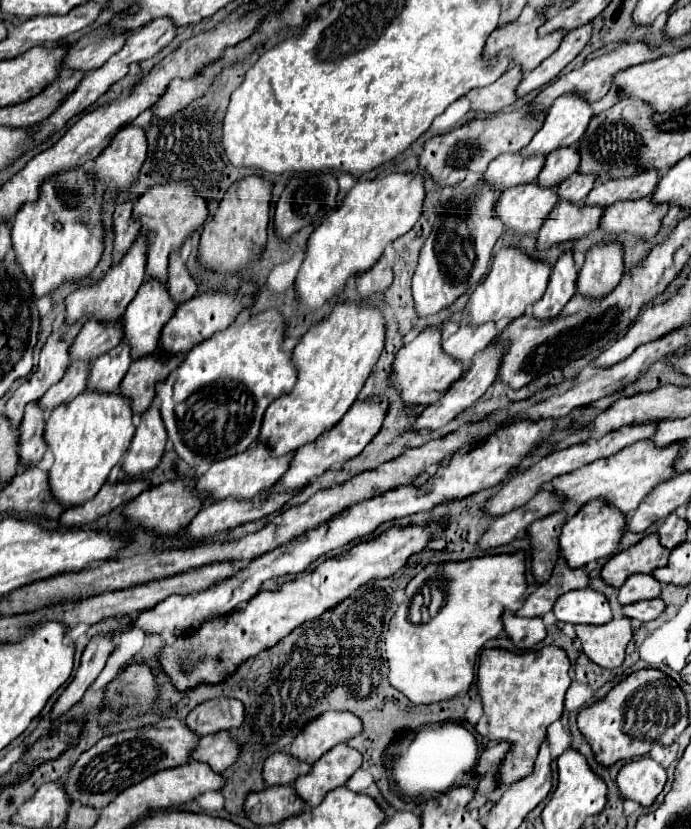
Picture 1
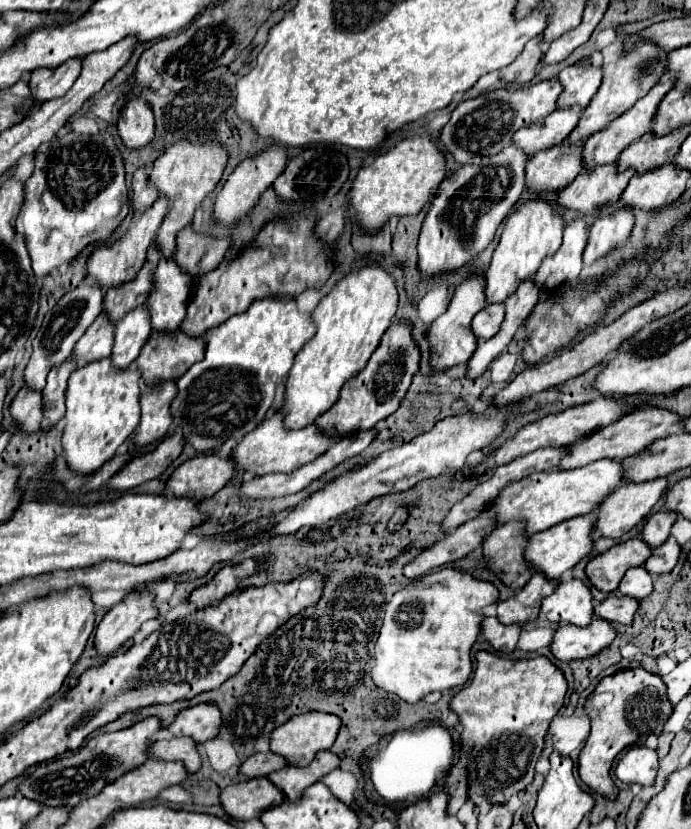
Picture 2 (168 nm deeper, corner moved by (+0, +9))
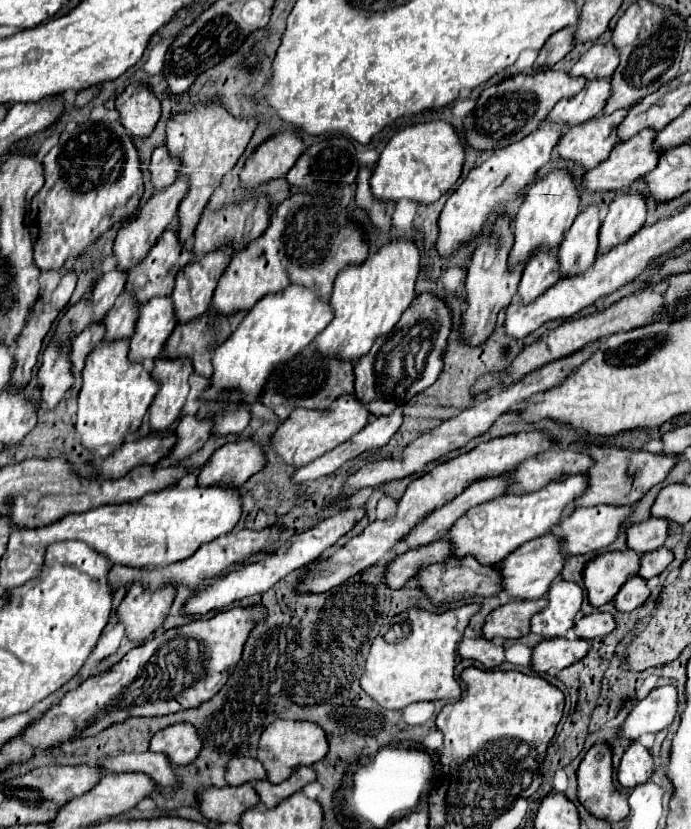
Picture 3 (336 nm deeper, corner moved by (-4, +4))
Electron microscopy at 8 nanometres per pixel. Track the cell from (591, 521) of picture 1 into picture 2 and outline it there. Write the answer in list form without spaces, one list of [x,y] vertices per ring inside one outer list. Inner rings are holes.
[[[588,513],[584,517],[572,517],[570,521],[562,521],[560,525],[554,525],[552,529],[534,533],[528,541],[526,547],[526,559],[532,565],[534,571],[544,571],[548,579],[560,579],[566,571],[574,569],[574,565],[592,553],[594,541],[592,541],[592,531],[596,527],[596,513]]]

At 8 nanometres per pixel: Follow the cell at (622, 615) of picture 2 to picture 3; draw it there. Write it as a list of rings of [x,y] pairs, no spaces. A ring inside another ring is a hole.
[[[594,612],[590,616],[582,616],[574,622],[574,628],[578,638],[582,640],[594,640],[600,636],[606,636],[614,630],[614,618],[610,614],[602,614],[602,612]]]

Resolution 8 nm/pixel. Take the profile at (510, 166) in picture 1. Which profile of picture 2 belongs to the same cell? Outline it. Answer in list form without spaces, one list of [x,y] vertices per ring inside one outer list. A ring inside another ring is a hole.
[[[580,109],[552,111],[550,117],[546,117],[544,121],[538,121],[528,129],[516,131],[512,137],[512,145],[522,149],[528,157],[532,157],[538,151],[552,149],[554,145],[560,145],[568,137],[568,133],[576,127],[578,117]]]

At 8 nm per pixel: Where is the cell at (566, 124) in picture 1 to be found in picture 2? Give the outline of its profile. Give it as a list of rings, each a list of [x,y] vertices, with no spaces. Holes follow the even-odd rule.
[[[572,65],[560,71],[558,79],[564,89],[556,101],[556,109],[566,109],[574,105],[586,109],[600,87],[600,77],[602,77],[602,71],[592,65],[590,67]]]

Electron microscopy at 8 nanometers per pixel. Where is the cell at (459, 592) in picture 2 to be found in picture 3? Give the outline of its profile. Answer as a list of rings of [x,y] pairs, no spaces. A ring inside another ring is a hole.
[[[476,604],[446,610],[442,614],[410,610],[410,636],[400,642],[386,642],[380,632],[380,636],[376,636],[376,640],[372,642],[364,674],[360,676],[362,690],[386,710],[402,710],[414,702],[458,700],[462,694],[462,686],[454,678],[454,666],[458,660],[456,646],[462,640],[462,634],[476,610],[480,610],[480,606]]]

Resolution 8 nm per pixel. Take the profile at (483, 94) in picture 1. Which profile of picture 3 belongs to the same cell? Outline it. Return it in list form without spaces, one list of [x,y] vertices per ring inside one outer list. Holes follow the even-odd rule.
[[[564,28],[556,34],[552,34],[552,38],[548,38],[548,42],[544,44],[536,66],[544,66],[544,64],[554,64],[558,60],[562,60],[572,48],[574,48],[576,40],[574,40],[574,32],[570,28]]]

